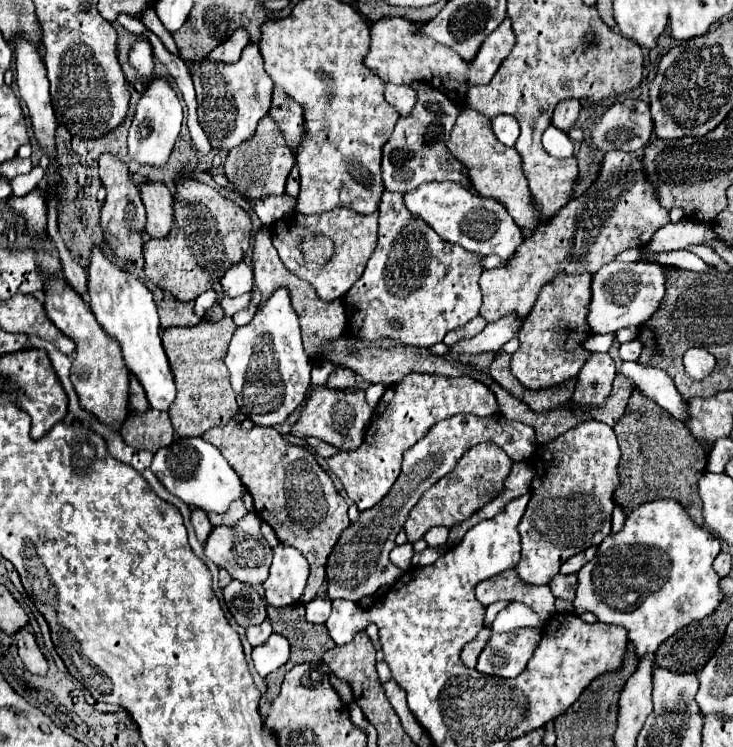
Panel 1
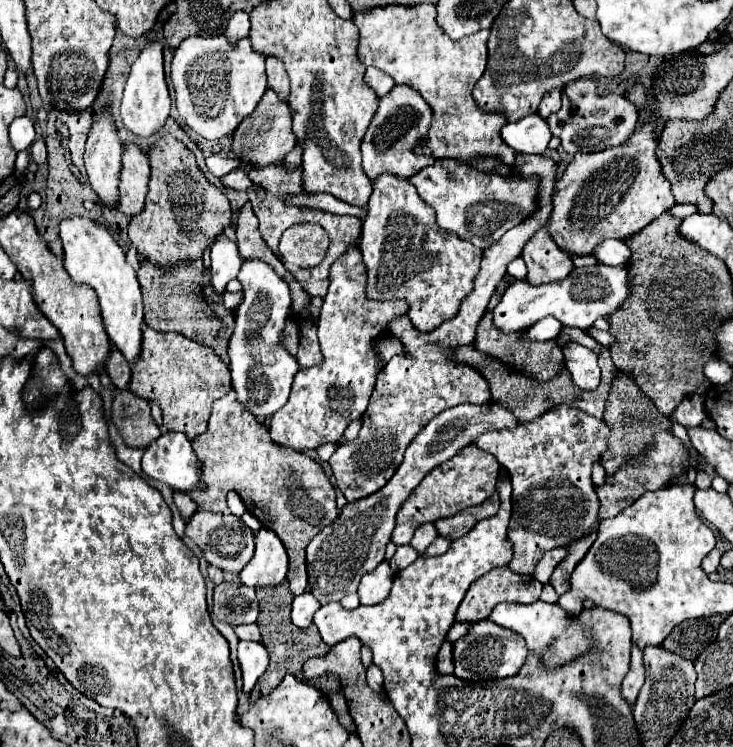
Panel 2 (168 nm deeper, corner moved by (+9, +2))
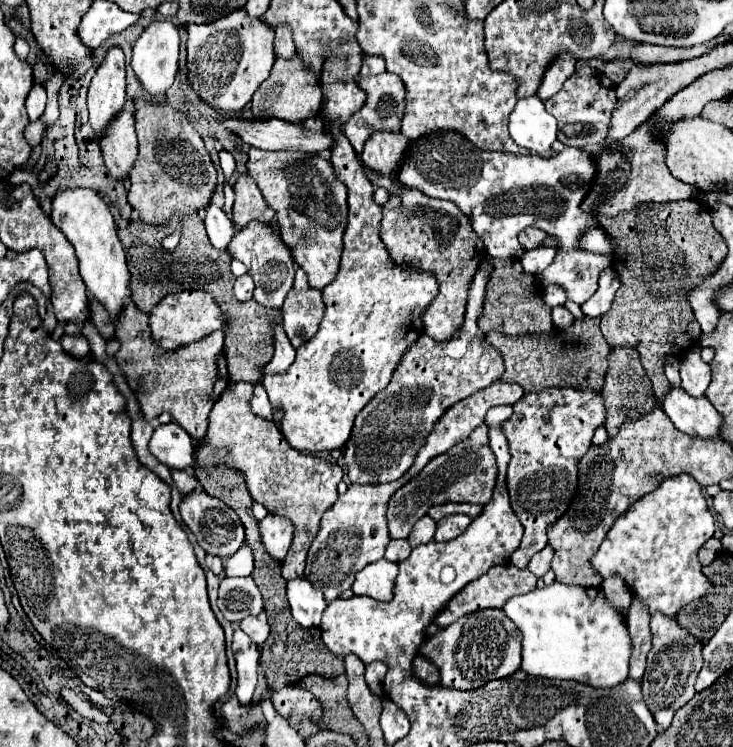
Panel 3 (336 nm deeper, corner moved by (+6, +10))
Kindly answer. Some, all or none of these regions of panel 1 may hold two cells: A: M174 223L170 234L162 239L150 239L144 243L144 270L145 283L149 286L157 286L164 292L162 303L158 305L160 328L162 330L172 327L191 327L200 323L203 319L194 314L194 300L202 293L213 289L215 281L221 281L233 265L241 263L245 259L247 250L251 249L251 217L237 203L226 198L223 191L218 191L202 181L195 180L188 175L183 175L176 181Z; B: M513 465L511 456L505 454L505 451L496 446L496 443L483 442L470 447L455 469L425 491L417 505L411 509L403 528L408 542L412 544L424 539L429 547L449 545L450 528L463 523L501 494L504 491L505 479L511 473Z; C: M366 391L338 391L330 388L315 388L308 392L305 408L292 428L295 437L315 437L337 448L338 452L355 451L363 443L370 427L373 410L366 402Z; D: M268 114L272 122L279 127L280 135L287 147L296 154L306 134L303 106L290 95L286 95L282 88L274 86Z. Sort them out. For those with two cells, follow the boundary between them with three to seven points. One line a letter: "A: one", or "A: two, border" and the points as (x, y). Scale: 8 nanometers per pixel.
A: two, border (164, 292), (167, 291), (183, 302), (193, 301)
B: two, border (449, 528), (443, 525), (435, 525), (422, 538)
C: one
D: one

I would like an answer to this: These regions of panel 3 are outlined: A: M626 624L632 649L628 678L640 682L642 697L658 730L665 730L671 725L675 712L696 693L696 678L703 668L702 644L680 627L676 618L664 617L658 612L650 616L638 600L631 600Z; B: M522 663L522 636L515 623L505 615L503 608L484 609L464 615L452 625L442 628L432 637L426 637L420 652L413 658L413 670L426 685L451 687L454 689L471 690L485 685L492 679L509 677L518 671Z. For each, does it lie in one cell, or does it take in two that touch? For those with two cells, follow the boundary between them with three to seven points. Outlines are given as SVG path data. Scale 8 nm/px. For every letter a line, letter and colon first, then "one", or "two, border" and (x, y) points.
A: two, border (650, 616), (651, 646), (646, 656), (644, 672), (640, 682)
B: two, border (418, 653), (426, 656), (437, 668), (440, 683)

